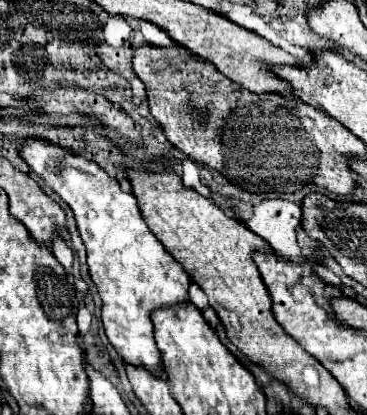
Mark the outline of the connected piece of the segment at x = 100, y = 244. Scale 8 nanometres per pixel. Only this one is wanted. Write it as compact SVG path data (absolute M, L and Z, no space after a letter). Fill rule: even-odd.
M27 138L19 154L73 210L77 230L87 248L89 274L101 296L101 322L111 346L129 364L161 376L161 356L153 338L151 312L159 306L185 302L189 298L189 274L149 230L135 196L121 190L119 182L95 162L37 138Z

